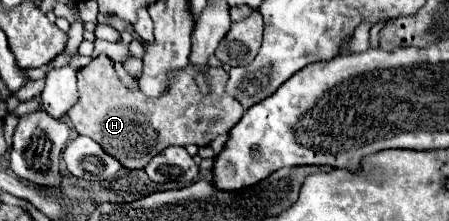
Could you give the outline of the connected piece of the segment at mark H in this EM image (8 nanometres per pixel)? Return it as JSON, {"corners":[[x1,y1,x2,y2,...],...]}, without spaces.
{"corners":[[104,54,94,64,78,70,78,102,68,110,68,118,78,134,98,142,106,154,116,158,124,168,144,168,154,154,166,146,208,146,218,134,228,134,242,118,244,108,226,92,228,74,224,68,212,68,210,96,202,96,194,82,194,68,180,70,170,90,160,98,146,98,140,90,132,92,120,84,112,60]]}

